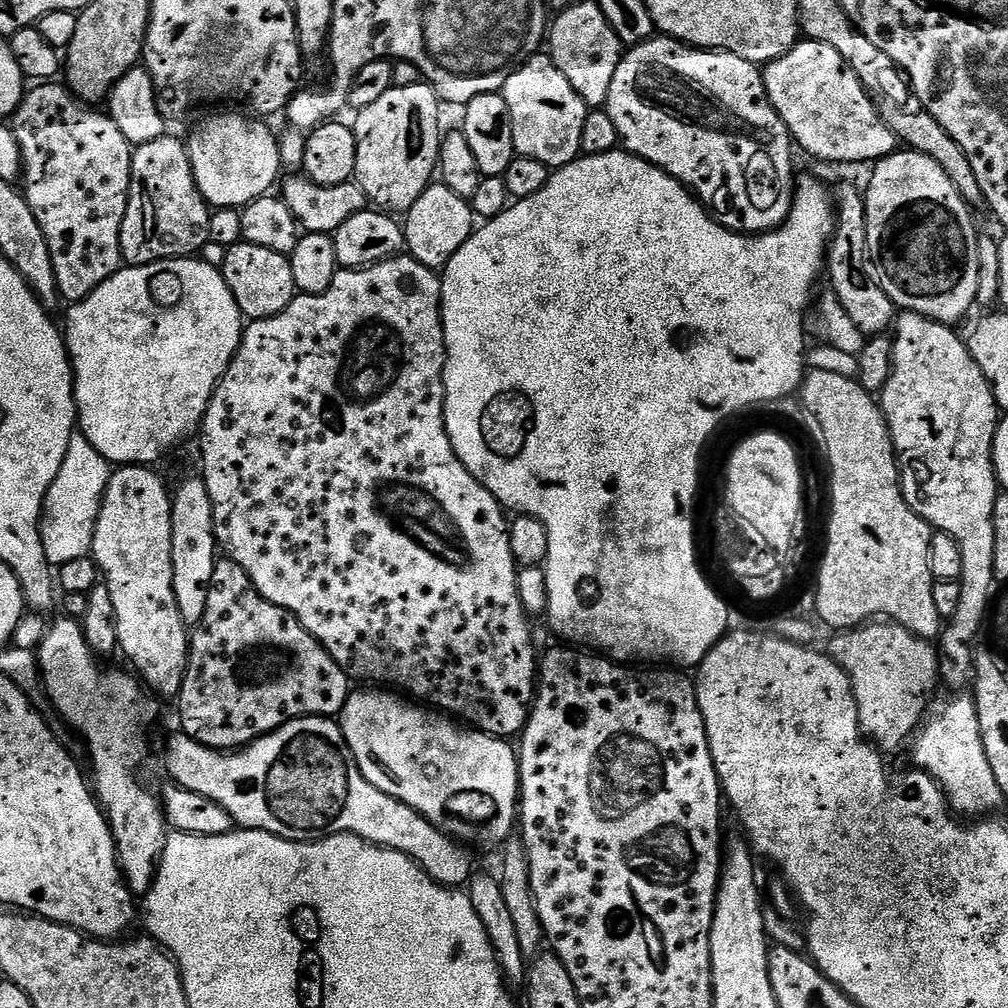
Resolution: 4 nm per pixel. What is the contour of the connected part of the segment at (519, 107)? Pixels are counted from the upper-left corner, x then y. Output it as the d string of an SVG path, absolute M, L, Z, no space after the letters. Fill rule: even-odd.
M551 55L529 56L515 70L509 71L502 95L510 110L517 156L538 158L538 162L542 162L549 170L555 170L564 168L571 160L577 159L581 155L582 122L586 122L590 109L587 104L582 102L582 98L578 98L574 86L570 86L570 82L566 82L566 74L562 74L562 70L558 70L552 65Z

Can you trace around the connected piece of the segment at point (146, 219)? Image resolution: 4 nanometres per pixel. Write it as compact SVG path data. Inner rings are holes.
M171 134L154 138L154 142L139 145L132 153L132 181L128 191L128 205L122 222L120 255L128 266L152 264L155 260L192 258L209 243L210 205L200 193L185 141L175 140Z

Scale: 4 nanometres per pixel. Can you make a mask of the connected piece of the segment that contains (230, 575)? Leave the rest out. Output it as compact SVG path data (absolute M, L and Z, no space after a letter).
M230 558L217 559L216 569L212 575L211 582L208 583L208 597L206 598L206 610L202 614L199 624L195 625L190 636L190 647L188 650L188 669L184 675L184 681L180 687L178 703L180 703L180 725L183 732L191 740L197 740L199 744L204 744L207 748L217 750L239 750L247 748L249 744L264 736L267 732L272 732L275 728L280 728L286 722L296 720L300 716L326 716L336 718L343 713L344 703L350 695L350 677L338 666L334 657L324 649L316 639L307 632L296 620L294 614L290 614L282 606L270 602L261 592L252 585L252 579Z

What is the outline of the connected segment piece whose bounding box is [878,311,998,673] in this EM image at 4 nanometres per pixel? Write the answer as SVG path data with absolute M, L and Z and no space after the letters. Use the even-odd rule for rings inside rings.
M901 311L894 321L895 332L896 336L894 335L892 340L890 378L878 393L878 403L888 424L888 432L892 436L892 444L899 459L909 460L908 465L906 463L903 465L903 475L905 477L916 475L916 480L920 483L920 492L924 495L911 497L913 510L936 532L952 536L954 542L958 542L958 550L962 550L958 610L953 616L947 617L938 640L938 648L947 663L949 660L958 671L967 673L973 667L976 639L980 636L984 615L987 612L989 615L990 612L990 601L993 599L992 584L997 583L994 574L992 515L998 485L996 471L992 465L992 443L998 423L998 405L992 387L982 374L978 362L974 362L967 343L961 337L959 340L949 325L939 324L936 320L926 318L917 312Z

